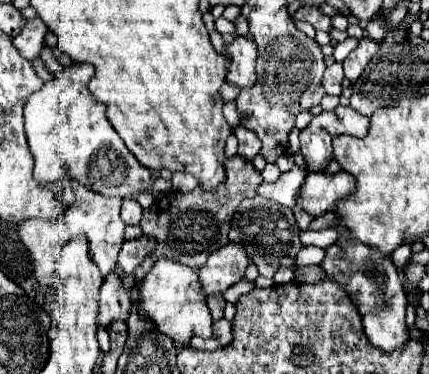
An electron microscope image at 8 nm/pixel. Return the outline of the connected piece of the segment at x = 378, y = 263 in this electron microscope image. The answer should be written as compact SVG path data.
M340 240L338 244L326 250L326 258L320 264L330 278L346 288L350 298L356 302L358 312L362 314L366 338L384 352L398 350L410 340L406 326L406 294L398 280L398 270L390 258L384 258L378 250L368 250L360 242Z

